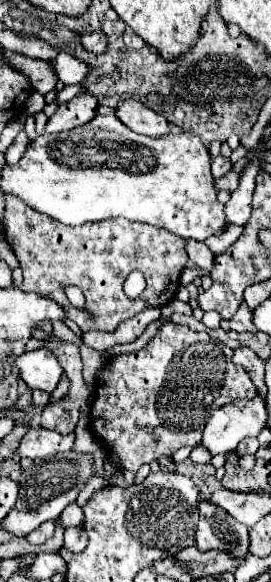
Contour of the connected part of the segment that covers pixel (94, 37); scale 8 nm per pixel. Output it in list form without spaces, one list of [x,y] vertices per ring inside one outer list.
[[[98,29],[94,33],[86,33],[82,35],[82,43],[84,43],[84,49],[86,51],[92,51],[92,53],[104,53],[106,47],[108,47],[108,35]]]

